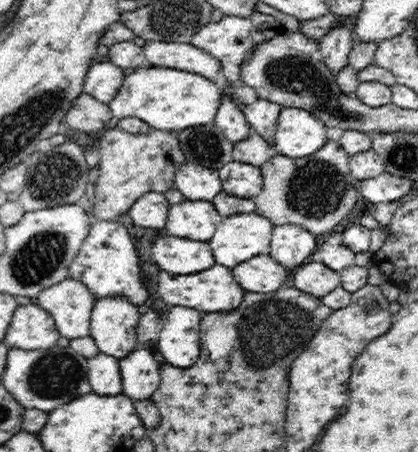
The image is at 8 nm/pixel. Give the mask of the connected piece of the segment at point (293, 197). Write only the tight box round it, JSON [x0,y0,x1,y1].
[253,140,357,235]

